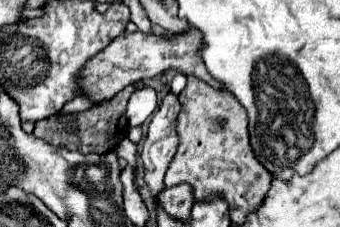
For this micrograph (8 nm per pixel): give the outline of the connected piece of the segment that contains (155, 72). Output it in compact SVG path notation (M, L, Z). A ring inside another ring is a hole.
M188 30L182 34L170 34L170 36L156 36L156 34L144 34L144 32L122 32L108 48L104 48L88 66L82 70L80 86L86 96L90 96L96 104L102 100L112 98L128 84L136 84L146 78L160 76L162 72L174 68L182 74L194 74L198 78L204 78L208 84L214 84L214 78L208 74L204 62L200 62L200 54L196 50L200 48L200 32Z

